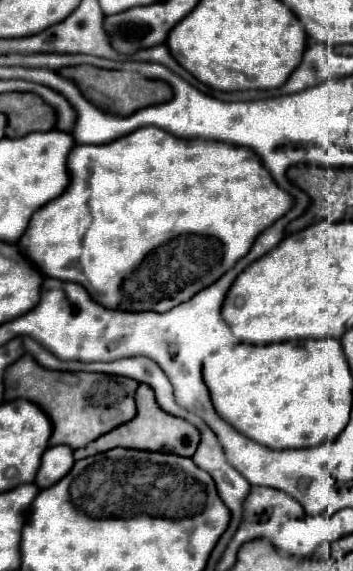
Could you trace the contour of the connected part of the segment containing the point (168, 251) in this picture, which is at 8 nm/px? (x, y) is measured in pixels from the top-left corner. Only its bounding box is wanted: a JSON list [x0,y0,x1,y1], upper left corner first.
[20,126,294,312]

